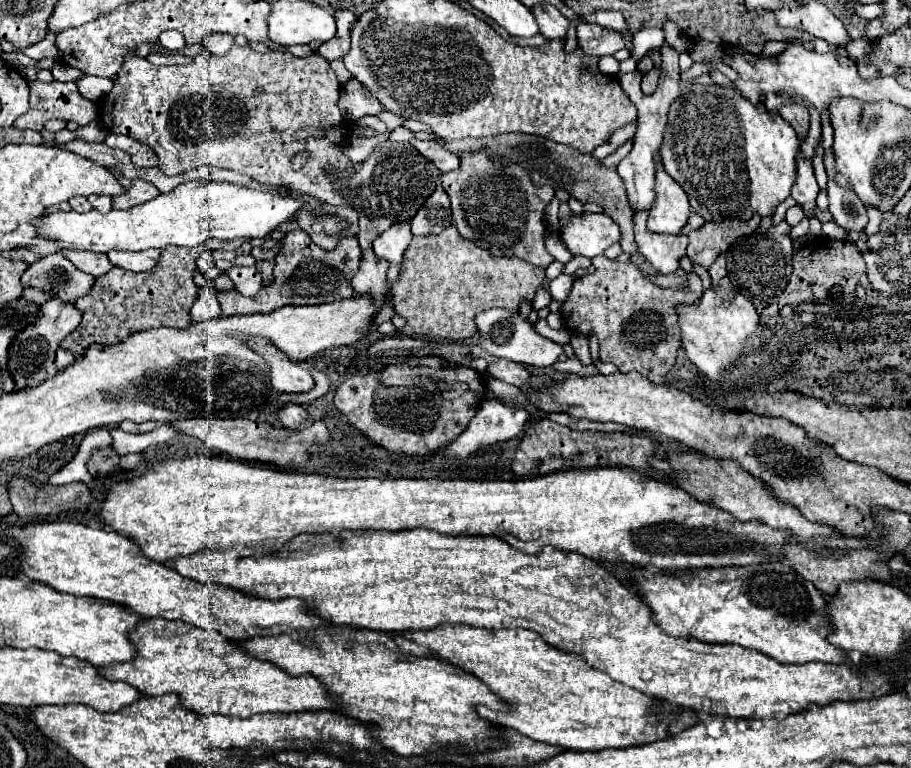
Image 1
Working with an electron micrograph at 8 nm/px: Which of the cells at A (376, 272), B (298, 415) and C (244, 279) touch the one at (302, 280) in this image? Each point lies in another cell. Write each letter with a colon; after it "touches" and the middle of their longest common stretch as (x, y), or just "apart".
A: touches (356, 273)
B: apart
C: touches (248, 296)

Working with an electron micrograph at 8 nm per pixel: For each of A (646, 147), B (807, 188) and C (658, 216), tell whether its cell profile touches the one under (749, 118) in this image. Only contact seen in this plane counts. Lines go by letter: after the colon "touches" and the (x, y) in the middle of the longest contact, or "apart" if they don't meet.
A: touches (667, 122)
B: touches (797, 172)
C: touches (677, 183)

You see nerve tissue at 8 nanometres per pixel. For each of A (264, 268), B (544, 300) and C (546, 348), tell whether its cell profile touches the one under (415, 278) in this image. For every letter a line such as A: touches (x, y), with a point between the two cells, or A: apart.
A: apart
B: touches (535, 293)
C: touches (490, 309)

